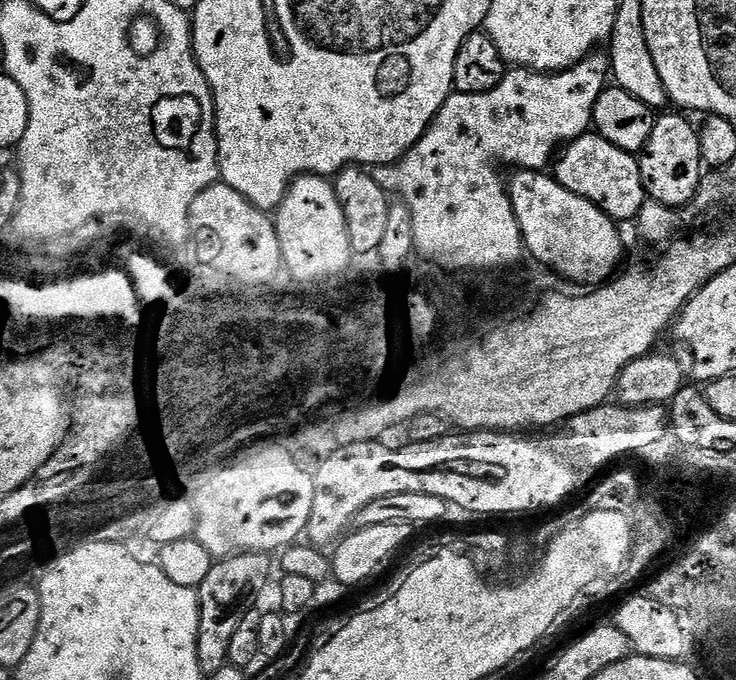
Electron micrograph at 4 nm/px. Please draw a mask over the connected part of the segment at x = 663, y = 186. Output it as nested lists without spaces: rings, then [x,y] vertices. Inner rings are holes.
[[[668,110],[657,115],[654,130],[646,146],[638,153],[638,159],[645,193],[668,208],[680,210],[683,209],[683,204],[690,203],[692,199],[693,203],[701,191],[700,134],[695,123],[692,125],[686,117],[679,116],[684,115],[679,111],[672,111],[676,110]]]

